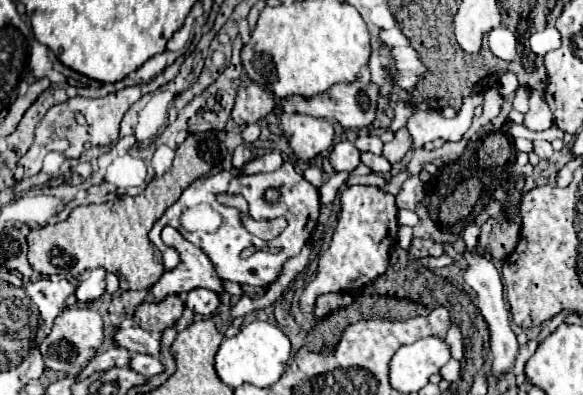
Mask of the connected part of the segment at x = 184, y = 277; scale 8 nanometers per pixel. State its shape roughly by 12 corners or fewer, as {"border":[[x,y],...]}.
{"border":[[170,226],[166,246],[180,264],[148,290],[150,302],[196,288],[222,290],[214,266]]}

